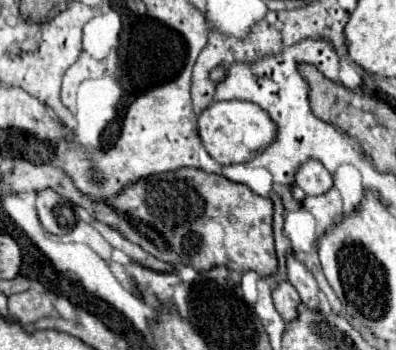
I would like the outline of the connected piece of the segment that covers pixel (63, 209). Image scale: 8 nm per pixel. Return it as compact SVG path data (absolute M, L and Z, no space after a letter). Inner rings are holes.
M42 190L36 194L36 210L40 224L50 234L64 236L76 226L74 206L54 190Z

